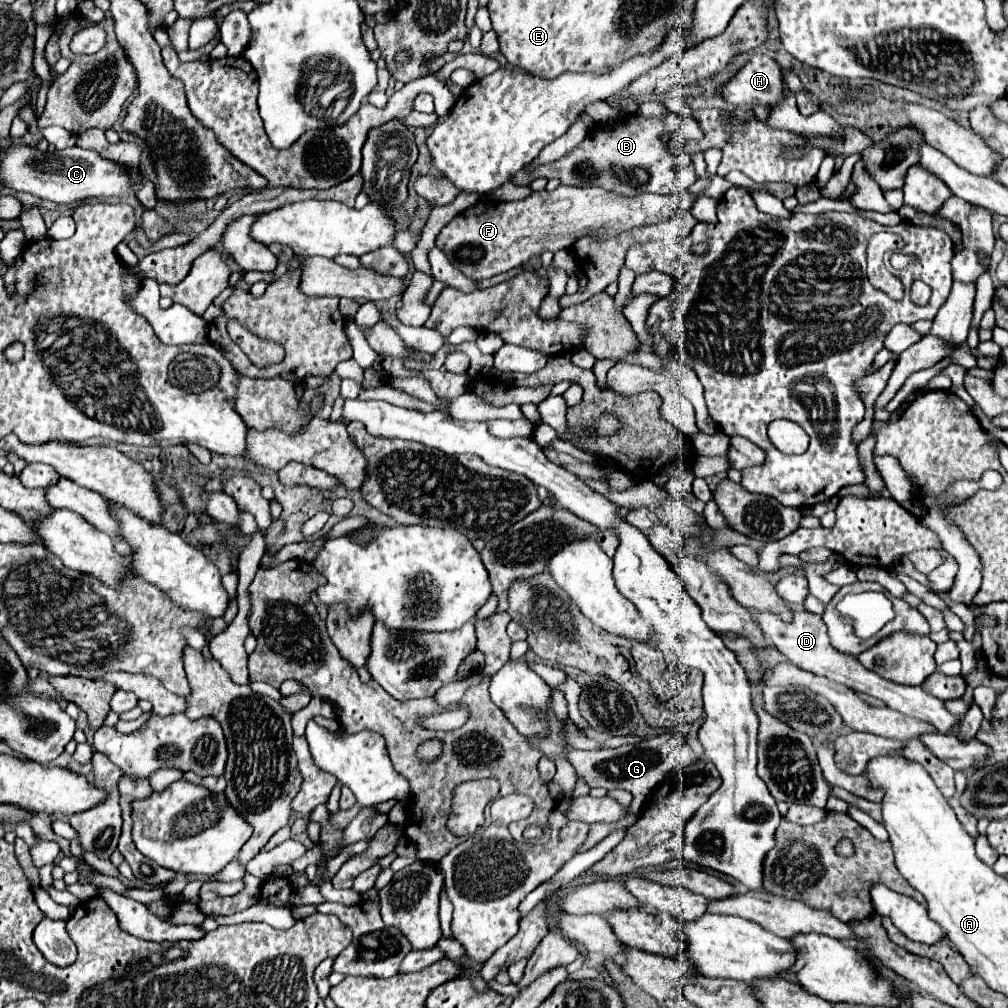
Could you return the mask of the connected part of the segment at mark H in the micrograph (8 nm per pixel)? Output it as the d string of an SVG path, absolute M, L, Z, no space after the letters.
M753 55L723 87L721 97L731 105L777 105L783 99L781 67L767 55Z

